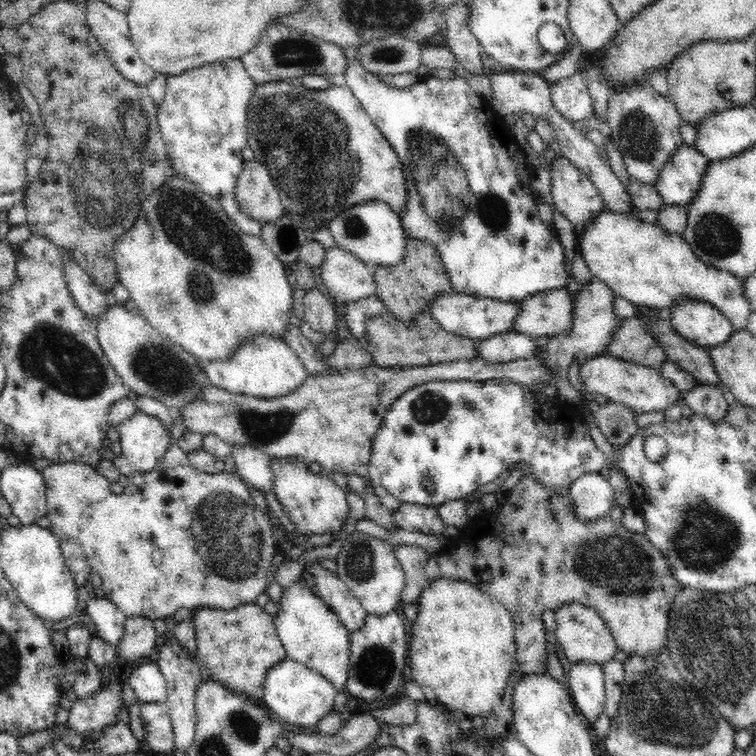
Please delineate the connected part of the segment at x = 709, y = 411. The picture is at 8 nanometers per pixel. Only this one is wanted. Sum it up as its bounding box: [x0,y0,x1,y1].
[683,382,729,421]

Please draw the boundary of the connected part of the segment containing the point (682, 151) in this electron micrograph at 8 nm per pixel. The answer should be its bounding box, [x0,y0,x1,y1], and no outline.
[653,146,710,206]

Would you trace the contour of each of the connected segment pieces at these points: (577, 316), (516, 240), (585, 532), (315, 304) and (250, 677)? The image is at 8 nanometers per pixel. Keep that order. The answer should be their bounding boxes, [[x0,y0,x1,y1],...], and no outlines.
[[536,277,620,407],[343,62,570,302],[424,474,683,675],[303,288,336,338],[192,602,286,704]]

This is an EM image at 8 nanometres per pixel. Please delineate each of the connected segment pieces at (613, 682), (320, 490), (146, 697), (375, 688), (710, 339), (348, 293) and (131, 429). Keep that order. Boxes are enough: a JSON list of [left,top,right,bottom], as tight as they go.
[[601,657,625,720],[271,457,350,534],[126,662,168,703],[345,611,406,700],[668,300,734,351],[320,247,376,303],[116,411,173,472]]

